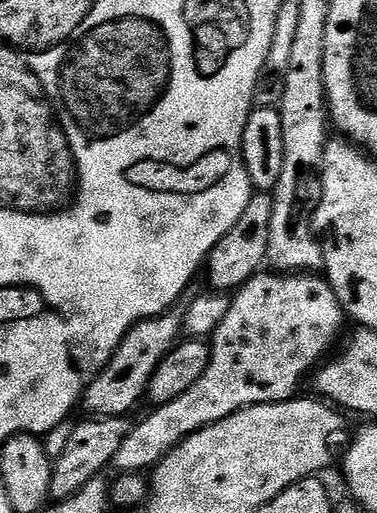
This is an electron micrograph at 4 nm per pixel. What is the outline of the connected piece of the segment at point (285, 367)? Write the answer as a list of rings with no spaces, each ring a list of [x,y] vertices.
[[[310,272],[266,273],[253,274],[241,288],[233,291],[228,312],[212,336],[210,359],[204,376],[200,376],[200,380],[196,380],[196,384],[192,384],[184,396],[176,396],[176,400],[151,409],[151,414],[139,426],[137,423],[131,429],[124,444],[120,444],[120,452],[116,452],[114,457],[113,465],[119,466],[119,471],[149,471],[172,447],[214,422],[224,420],[249,406],[290,401],[301,391],[298,389],[302,381],[305,378],[307,381],[315,367],[335,349],[334,341],[342,330],[344,311],[325,277]]]

